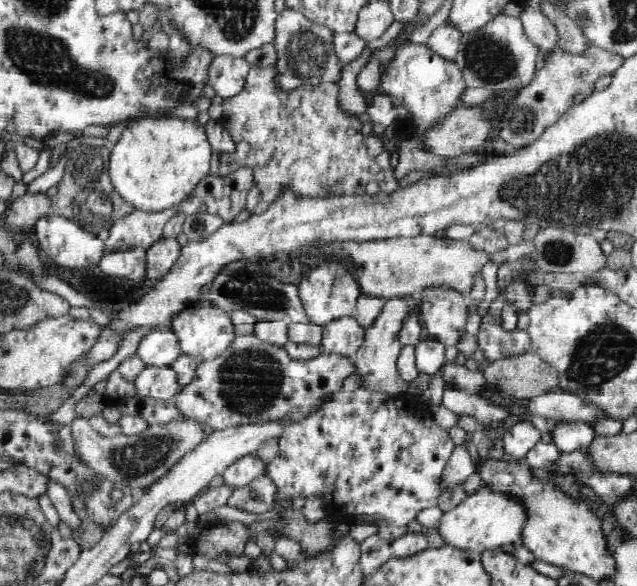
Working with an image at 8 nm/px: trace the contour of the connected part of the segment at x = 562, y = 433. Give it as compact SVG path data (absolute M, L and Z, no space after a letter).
M558 420L558 424L552 429L554 445L560 452L576 451L592 445L596 439L594 424L578 420L575 422Z

